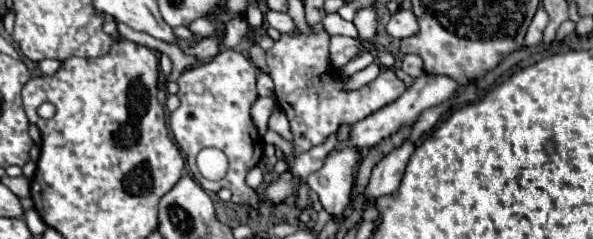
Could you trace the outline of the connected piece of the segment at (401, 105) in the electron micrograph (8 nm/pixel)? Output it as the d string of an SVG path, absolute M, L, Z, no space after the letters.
M422 73L422 75L416 79L414 87L406 89L406 93L404 93L400 99L396 99L396 103L390 103L388 107L382 107L380 111L372 113L372 115L368 115L366 119L362 119L360 123L356 123L354 129L352 129L352 137L350 137L350 141L346 141L346 143L348 143L348 145L354 145L354 147L360 147L362 151L366 151L366 149L374 147L376 143L380 143L382 139L386 139L386 137L390 137L392 133L396 133L400 127L412 127L412 125L416 123L418 115L420 115L424 109L442 105L444 101L448 101L448 99L456 93L456 89L458 89L458 83L452 81L450 77L426 75L426 73Z

